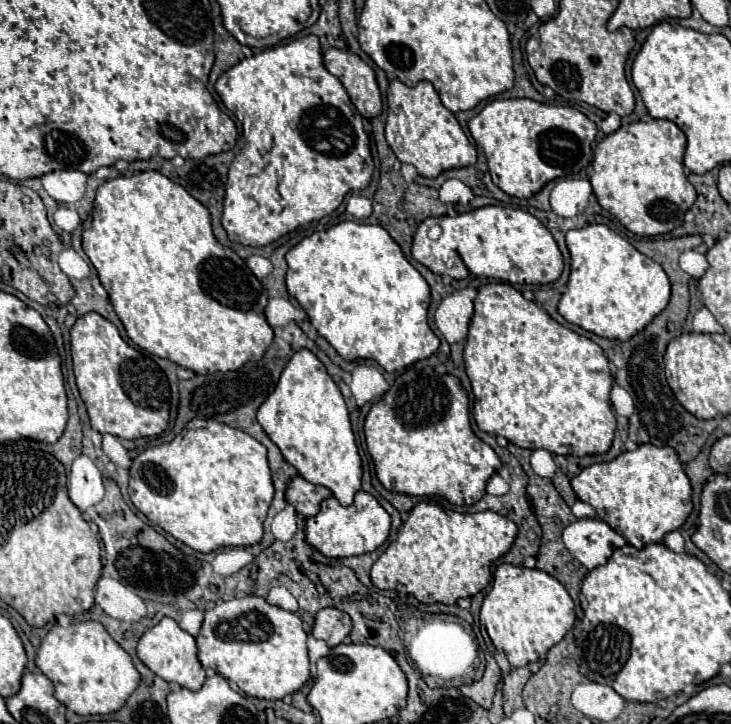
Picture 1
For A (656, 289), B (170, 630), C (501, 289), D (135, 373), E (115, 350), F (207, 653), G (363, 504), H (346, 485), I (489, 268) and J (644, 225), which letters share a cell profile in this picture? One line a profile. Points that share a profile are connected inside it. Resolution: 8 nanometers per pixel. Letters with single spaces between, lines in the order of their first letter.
A
B
C
D E
F
G
H
I
J

